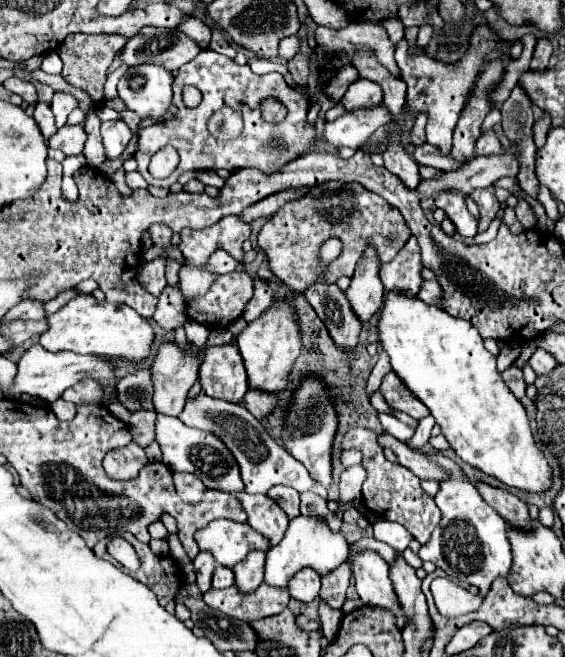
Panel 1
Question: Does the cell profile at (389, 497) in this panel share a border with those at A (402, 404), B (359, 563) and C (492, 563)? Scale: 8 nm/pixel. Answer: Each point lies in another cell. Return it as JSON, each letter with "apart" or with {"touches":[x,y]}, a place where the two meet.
{"A":"apart","B":"apart","C":{"touches":[438,521]}}

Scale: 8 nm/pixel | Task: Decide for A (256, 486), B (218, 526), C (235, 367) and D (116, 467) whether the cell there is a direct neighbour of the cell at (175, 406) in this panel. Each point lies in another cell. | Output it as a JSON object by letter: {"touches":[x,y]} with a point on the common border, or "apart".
{"A":{"touches":[183,408]},"B":"apart","C":{"touches":[200,363]},"D":"apart"}

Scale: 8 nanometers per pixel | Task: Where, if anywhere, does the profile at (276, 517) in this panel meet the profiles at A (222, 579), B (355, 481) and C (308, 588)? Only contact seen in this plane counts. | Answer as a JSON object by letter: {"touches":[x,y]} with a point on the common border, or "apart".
{"A":"apart","B":"apart","C":"apart"}

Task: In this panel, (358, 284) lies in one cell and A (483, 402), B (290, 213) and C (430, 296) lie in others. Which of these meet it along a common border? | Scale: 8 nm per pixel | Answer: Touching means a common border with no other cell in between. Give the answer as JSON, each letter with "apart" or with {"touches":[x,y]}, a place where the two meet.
{"A":{"touches":[383,302]},"B":{"touches":[361,258]},"C":"apart"}

